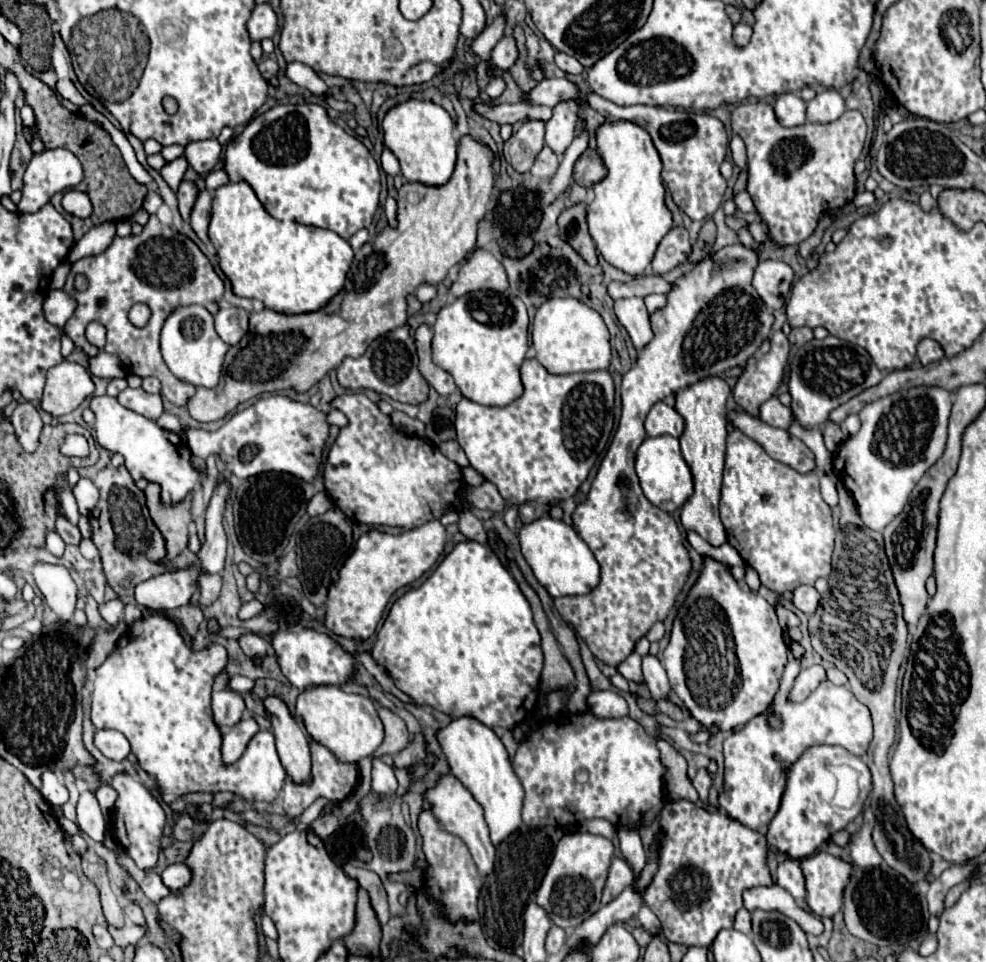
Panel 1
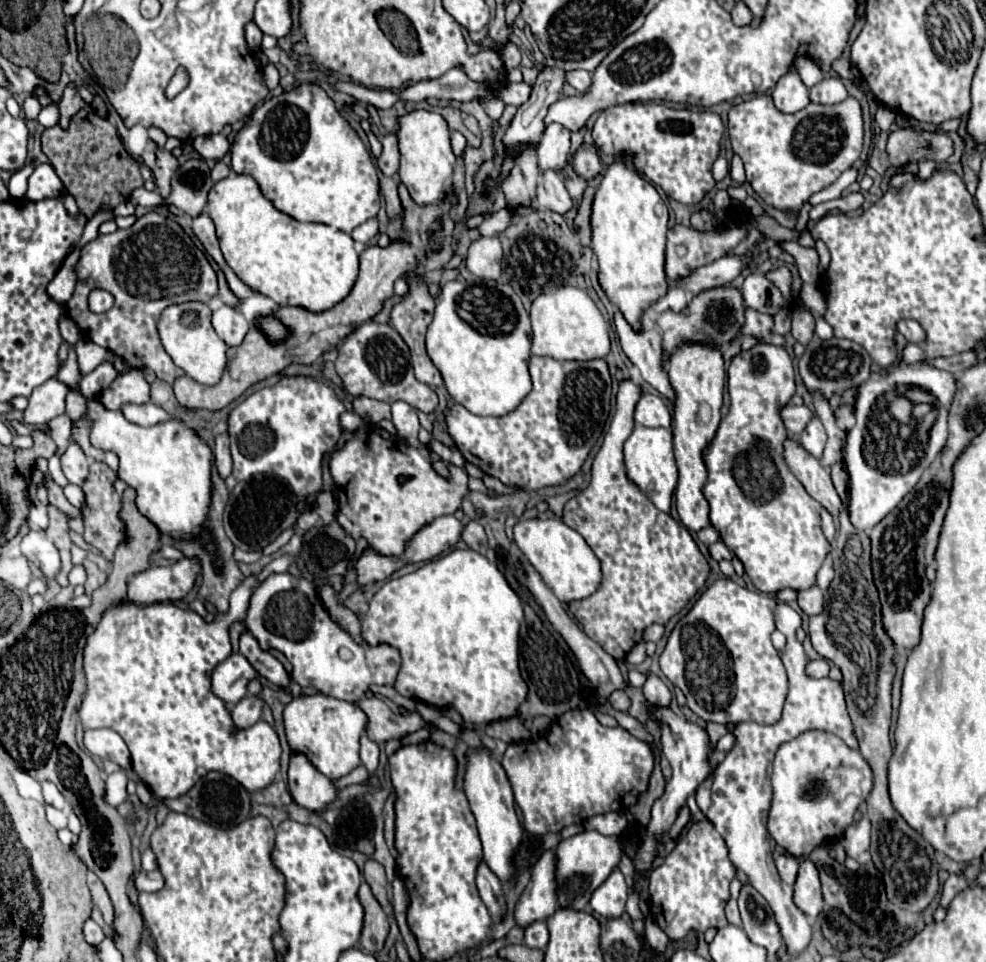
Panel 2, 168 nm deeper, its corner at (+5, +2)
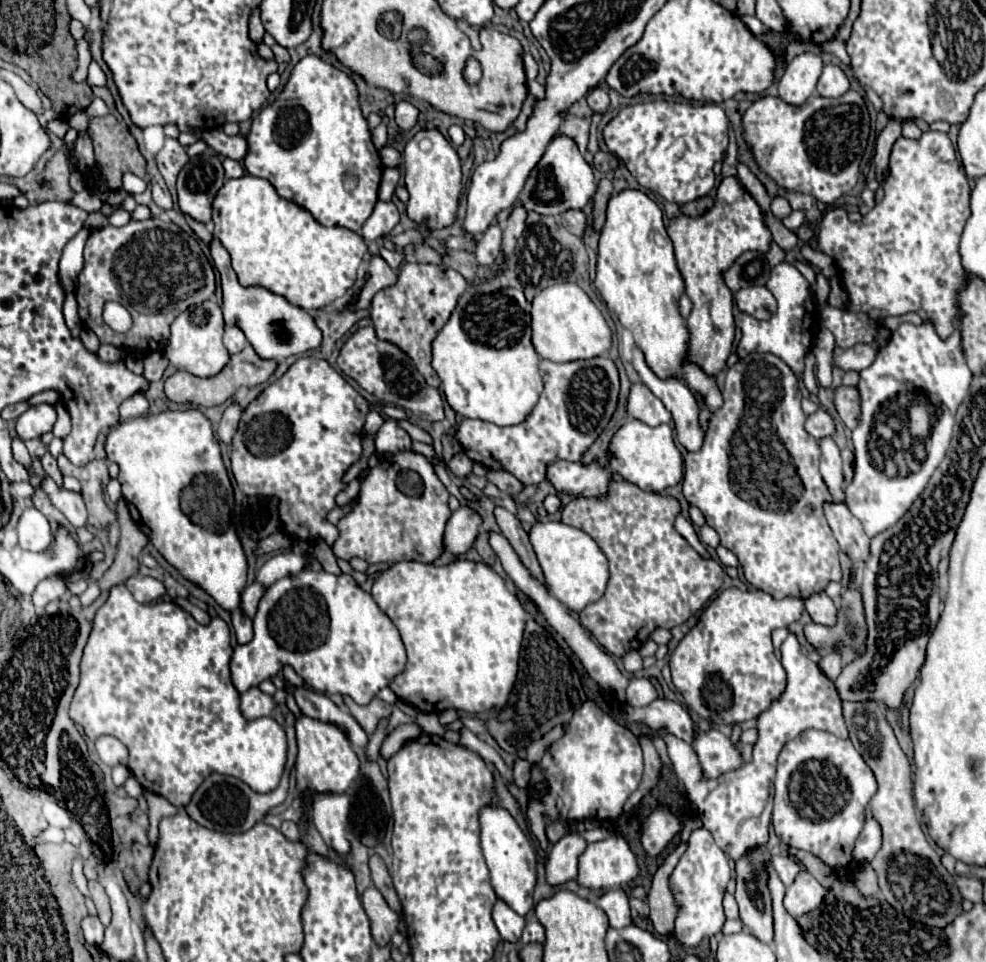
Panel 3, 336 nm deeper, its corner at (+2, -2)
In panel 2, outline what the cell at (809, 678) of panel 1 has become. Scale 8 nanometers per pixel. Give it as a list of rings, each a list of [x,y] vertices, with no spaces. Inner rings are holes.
[[[824,658],[812,660],[812,662],[808,662],[808,666],[806,666],[806,672],[808,672],[812,678],[824,678],[824,676],[828,676],[828,670],[830,670],[830,666],[828,666],[828,662],[826,662]]]

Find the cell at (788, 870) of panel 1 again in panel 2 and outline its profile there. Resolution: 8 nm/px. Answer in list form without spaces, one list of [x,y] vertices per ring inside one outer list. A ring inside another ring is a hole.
[[[782,854],[776,858],[776,868],[778,868],[778,874],[780,878],[792,886],[796,882],[796,874],[798,874],[798,860],[790,854]]]

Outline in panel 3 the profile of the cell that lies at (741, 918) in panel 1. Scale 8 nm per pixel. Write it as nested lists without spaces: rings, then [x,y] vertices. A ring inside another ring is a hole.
[[[725,894],[725,900],[723,900],[723,908],[725,908],[725,916],[727,918],[731,918],[731,920],[735,920],[735,918],[739,918],[739,912],[737,912],[737,902],[735,902],[735,898],[733,898],[733,894]]]

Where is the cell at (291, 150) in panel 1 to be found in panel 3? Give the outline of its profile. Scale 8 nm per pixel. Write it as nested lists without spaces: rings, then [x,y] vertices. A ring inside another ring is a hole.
[[[311,54],[293,68],[289,82],[277,98],[277,102],[253,118],[251,132],[247,134],[249,154],[243,160],[245,170],[251,176],[269,180],[281,198],[301,206],[323,226],[343,226],[359,234],[377,204],[383,164],[371,142],[367,120],[361,114],[355,84],[347,74]]]

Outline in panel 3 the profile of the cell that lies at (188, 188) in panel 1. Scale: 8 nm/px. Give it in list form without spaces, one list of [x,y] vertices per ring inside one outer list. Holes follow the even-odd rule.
[[[209,150],[189,158],[177,178],[177,194],[181,212],[197,222],[211,222],[211,204],[217,190],[225,184],[221,158]]]

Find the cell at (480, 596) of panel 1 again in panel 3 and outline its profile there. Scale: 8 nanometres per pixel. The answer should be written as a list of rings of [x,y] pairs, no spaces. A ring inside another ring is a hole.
[[[455,560],[445,566],[399,562],[375,580],[371,596],[381,612],[397,626],[407,648],[407,666],[403,674],[391,682],[391,690],[397,698],[423,712],[435,714],[447,708],[465,710],[469,714],[505,708],[517,680],[521,638],[530,615],[523,610],[517,596],[507,590],[503,578],[491,566],[471,560]]]

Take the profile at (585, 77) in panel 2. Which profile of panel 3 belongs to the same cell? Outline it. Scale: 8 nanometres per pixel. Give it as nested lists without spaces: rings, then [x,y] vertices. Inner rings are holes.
[[[595,86],[593,90],[589,90],[587,94],[587,104],[595,110],[595,112],[605,112],[609,106],[609,96],[607,90],[601,86]]]

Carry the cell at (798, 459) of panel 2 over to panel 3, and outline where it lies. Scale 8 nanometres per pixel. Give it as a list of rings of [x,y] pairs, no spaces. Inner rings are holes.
[[[825,502],[825,518],[837,538],[841,550],[849,554],[851,562],[867,560],[869,536],[863,532],[861,522],[851,514],[851,510],[841,502]]]

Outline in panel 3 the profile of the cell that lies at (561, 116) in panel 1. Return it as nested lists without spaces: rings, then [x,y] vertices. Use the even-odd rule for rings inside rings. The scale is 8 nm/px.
[[[557,134],[551,140],[551,144],[547,146],[539,164],[529,174],[529,180],[523,188],[523,194],[517,204],[523,204],[529,212],[533,210],[533,212],[539,212],[545,216],[557,216],[569,208],[573,208],[573,210],[583,208],[593,198],[595,188],[597,186],[593,180],[593,170],[585,162],[581,152],[577,150],[577,144],[569,136]]]

